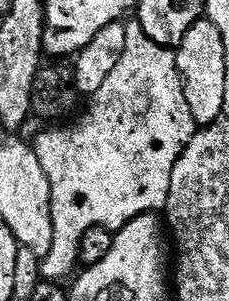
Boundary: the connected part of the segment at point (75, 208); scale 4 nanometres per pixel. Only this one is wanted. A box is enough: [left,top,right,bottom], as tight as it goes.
[32,21,196,281]

